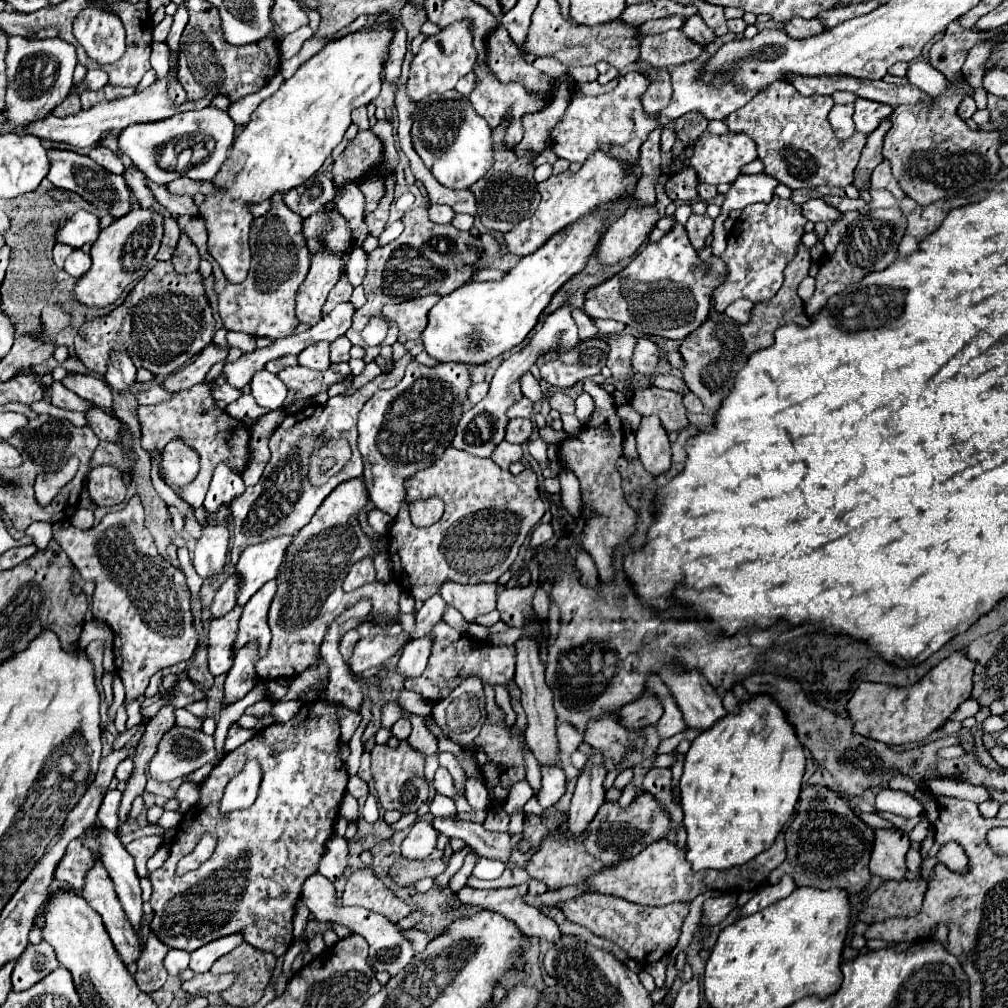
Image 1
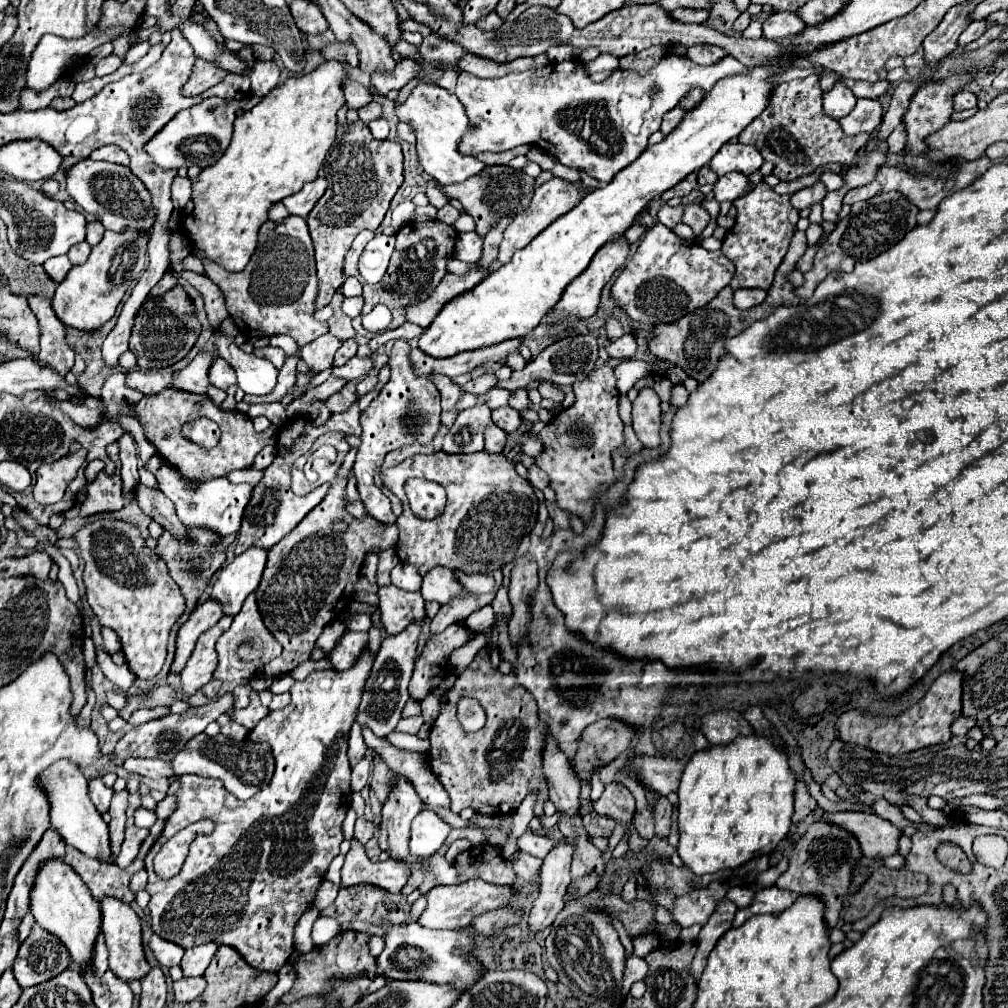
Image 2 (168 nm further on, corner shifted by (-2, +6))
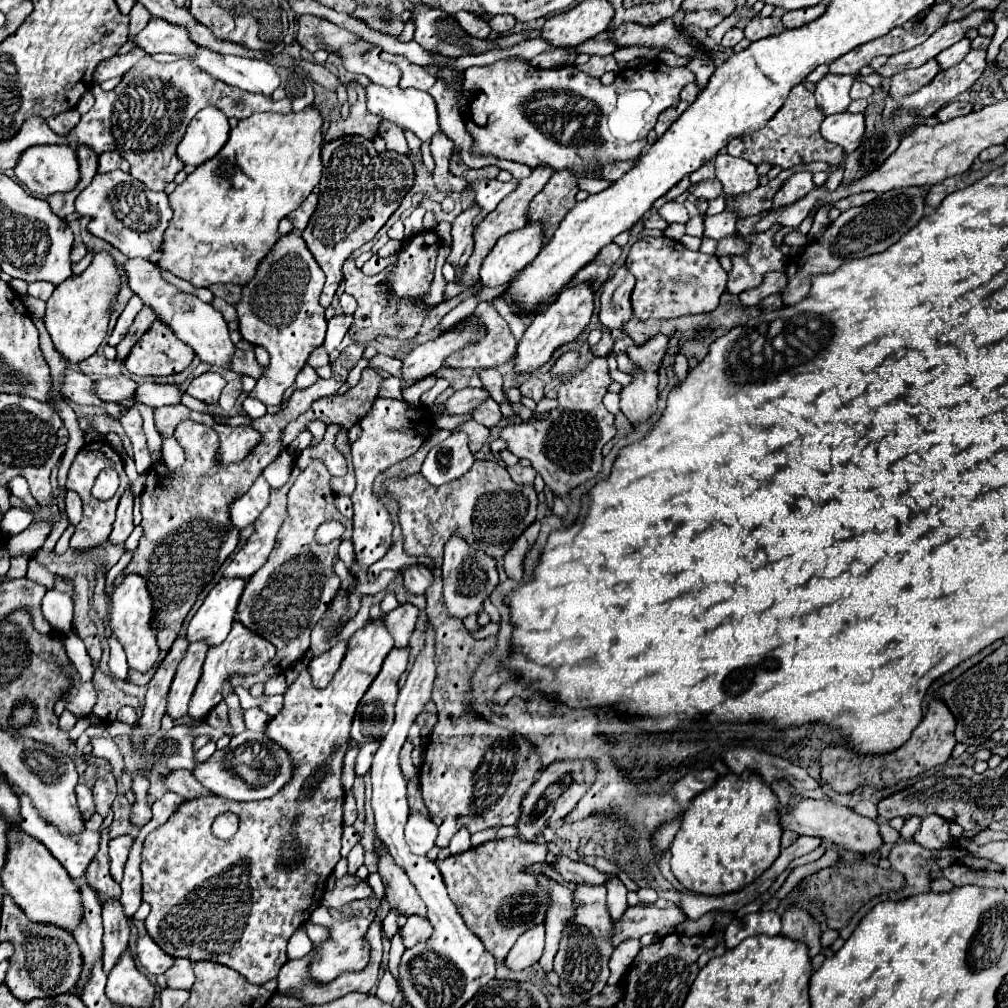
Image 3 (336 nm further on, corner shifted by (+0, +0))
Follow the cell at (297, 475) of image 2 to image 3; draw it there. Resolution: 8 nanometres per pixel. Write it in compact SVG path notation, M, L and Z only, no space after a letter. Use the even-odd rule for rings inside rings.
M312 462L288 492L288 518L282 522L282 528L278 532L278 544L274 546L270 560L248 580L238 602L238 614L234 616L236 622L272 642L278 652L274 660L270 660L270 664L266 664L266 668L262 668L262 672L258 674L230 676L232 686L242 686L248 690L252 684L266 682L270 676L282 674L292 668L290 664L294 664L310 648L310 632L340 588L340 578L332 570L332 560L338 554L340 540L352 536L352 522L336 510L334 492L328 486L330 478L332 476L324 466ZM328 520L342 522L346 532L342 538L332 540L328 546L322 546L314 540L314 532L322 522Z

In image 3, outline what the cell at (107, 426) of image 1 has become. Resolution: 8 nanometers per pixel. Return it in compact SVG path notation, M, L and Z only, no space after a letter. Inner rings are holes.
M126 490L122 494L122 500L118 504L118 512L116 512L116 522L114 522L114 530L108 538L110 544L122 544L130 532L134 530L134 524L132 524L132 508L134 508L134 502L132 502L132 494L130 490Z

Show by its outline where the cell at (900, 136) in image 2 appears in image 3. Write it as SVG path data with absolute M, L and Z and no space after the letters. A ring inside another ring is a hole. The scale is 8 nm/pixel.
M970 50L970 54L962 60L962 62L958 62L958 64L954 64L954 66L950 66L950 68L946 68L944 72L938 72L938 76L930 82L930 84L926 84L924 88L920 88L918 92L914 92L914 94L910 94L910 96L902 96L902 100L894 100L894 96L886 96L886 108L884 108L884 118L886 120L890 120L892 118L892 112L896 110L896 108L916 108L922 116L932 116L932 114L936 114L942 106L946 106L950 100L954 100L958 94L962 94L964 90L968 90L980 76L982 76L982 72L984 72L984 68L986 68L986 52L980 52L980 50Z

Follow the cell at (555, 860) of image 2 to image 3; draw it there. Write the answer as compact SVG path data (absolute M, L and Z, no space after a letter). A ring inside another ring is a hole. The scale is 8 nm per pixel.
M534 926L522 934L506 956L506 966L510 970L524 970L536 964L544 950L544 926Z

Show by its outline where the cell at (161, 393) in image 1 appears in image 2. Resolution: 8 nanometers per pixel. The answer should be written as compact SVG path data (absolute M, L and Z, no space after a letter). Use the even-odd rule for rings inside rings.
M120 370L118 374L112 374L104 384L104 390L102 390L102 400L104 400L104 406L106 406L104 416L106 418L114 418L118 414L132 416L132 410L120 412L120 408L124 404L134 404L140 398L144 398L144 394L140 394L140 390L136 390L136 388L130 388L126 384L126 372Z

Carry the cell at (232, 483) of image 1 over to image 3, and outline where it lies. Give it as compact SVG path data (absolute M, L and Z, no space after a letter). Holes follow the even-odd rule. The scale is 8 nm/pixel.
M258 476L258 480L250 486L250 490L242 498L232 502L232 506L230 506L232 524L236 528L244 528L244 526L252 524L258 518L258 514L266 508L268 494L270 494L268 482L262 476Z

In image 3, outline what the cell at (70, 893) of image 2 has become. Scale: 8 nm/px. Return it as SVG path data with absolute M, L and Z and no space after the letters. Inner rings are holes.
M10 832L10 848L6 852L6 864L2 868L2 886L14 898L14 902L26 912L34 922L46 922L72 932L82 916L82 902L78 884L68 876L68 872L46 852L44 844L38 844L26 832Z

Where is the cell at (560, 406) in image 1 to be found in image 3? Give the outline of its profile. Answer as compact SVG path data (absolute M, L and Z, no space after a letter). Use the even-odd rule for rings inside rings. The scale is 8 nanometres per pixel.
M530 378L520 386L522 396L532 398L534 402L540 402L544 398L544 382L540 378Z

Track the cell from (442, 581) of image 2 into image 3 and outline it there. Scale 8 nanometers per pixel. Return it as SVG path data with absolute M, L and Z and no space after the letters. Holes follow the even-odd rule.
M406 566L402 568L402 578L406 590L412 594L424 594L432 584L432 574L426 566Z

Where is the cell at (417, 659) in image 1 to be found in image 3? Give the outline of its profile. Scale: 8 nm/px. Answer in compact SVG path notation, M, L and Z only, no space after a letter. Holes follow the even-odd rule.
M450 536L444 546L444 564L442 564L442 578L444 578L444 600L446 608L456 618L466 618L468 614L478 614L482 610L482 600L490 596L494 586L498 584L496 562L482 550L470 548L462 536Z

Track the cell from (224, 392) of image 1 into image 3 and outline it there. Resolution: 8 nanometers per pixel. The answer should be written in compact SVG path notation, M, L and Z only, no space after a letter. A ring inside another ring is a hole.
M144 382L138 386L134 400L122 400L122 408L132 408L132 404L146 404L150 408L160 408L166 404L178 404L180 402L180 388L176 384L150 384Z

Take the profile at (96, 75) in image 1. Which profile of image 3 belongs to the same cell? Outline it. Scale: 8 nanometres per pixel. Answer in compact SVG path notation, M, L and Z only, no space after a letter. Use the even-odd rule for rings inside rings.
M134 48L124 56L112 56L110 60L104 60L102 64L98 64L98 68L94 72L94 82L100 84L104 80L110 80L110 78L116 78L116 76L124 76L144 54L146 52L142 52L140 48Z

